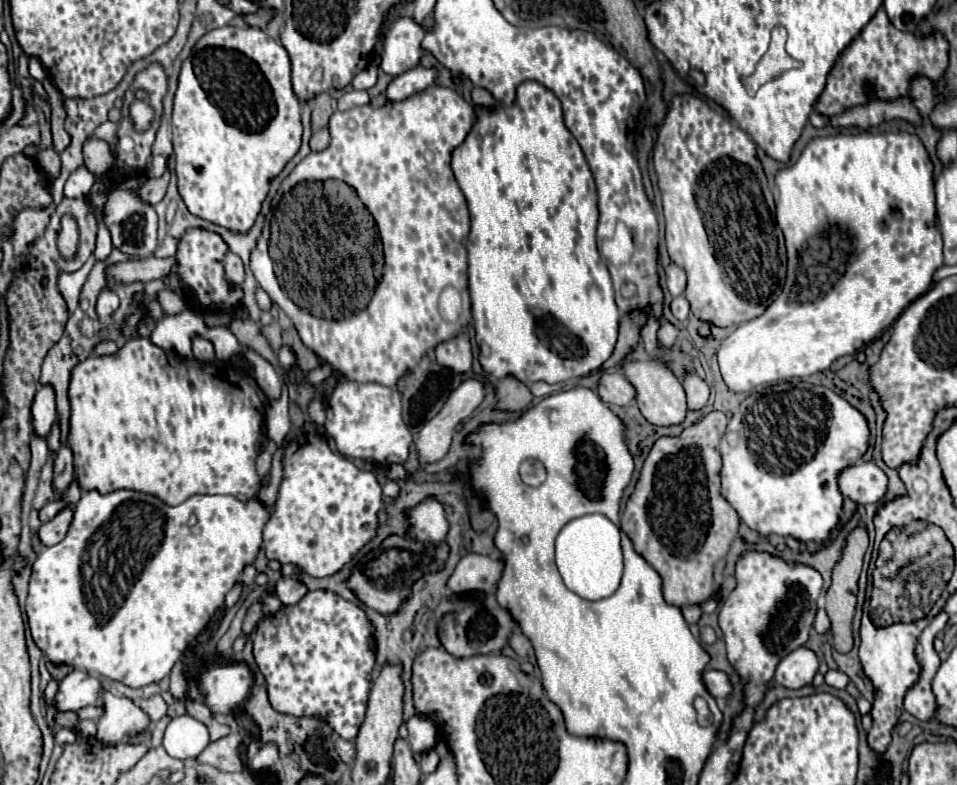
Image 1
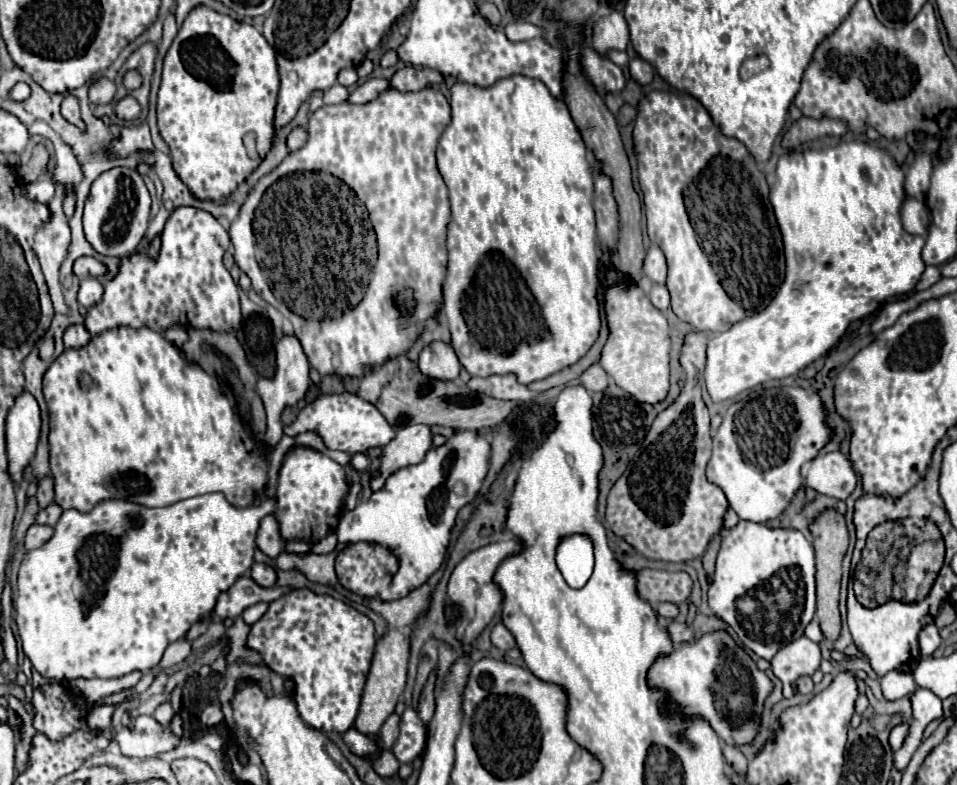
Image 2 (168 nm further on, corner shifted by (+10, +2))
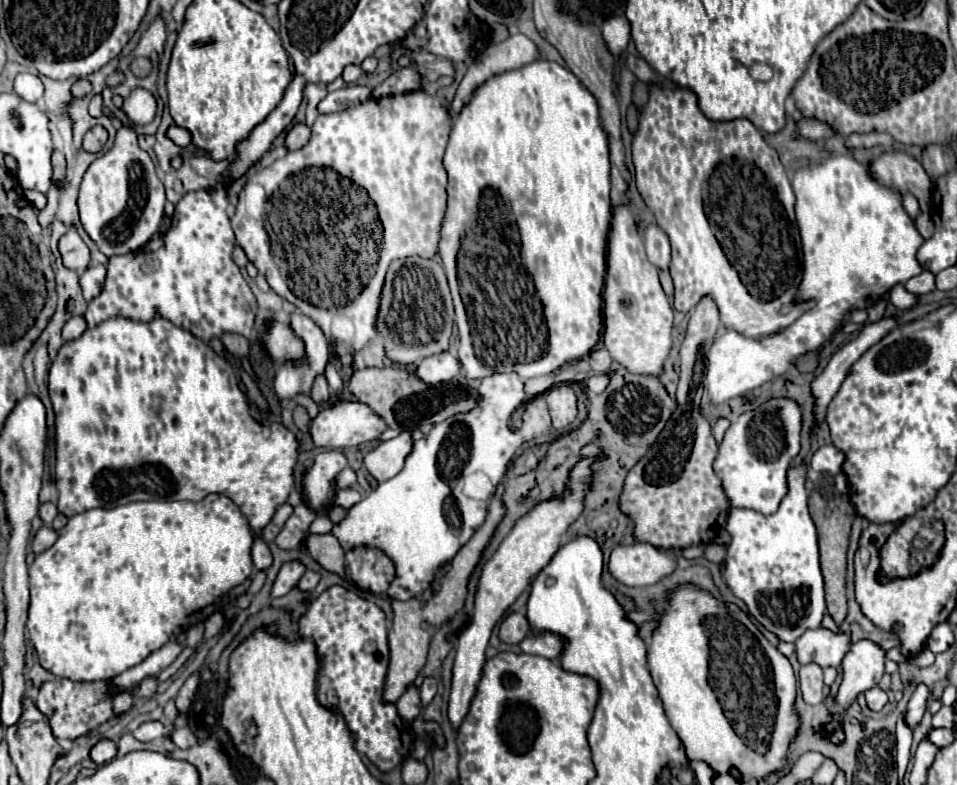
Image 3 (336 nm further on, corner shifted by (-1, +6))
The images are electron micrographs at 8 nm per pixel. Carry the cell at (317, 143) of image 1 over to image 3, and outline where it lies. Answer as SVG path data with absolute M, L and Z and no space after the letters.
M295 124L285 136L285 148L299 150L309 142L309 138L311 138L311 130L305 124Z

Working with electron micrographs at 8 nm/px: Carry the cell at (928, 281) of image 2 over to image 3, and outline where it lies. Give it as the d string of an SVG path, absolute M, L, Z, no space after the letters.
M921 272L919 276L913 276L911 280L907 280L905 284L907 292L911 294L927 294L931 290L935 290L935 276L931 272Z

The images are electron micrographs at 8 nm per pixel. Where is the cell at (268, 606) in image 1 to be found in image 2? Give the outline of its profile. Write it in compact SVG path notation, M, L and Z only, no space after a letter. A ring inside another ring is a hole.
M212 492L212 494L186 498L186 500L180 500L172 506L164 506L164 508L148 508L142 504L128 502L128 500L102 500L90 512L78 512L74 508L64 510L54 528L54 536L44 546L26 552L26 556L20 564L20 570L18 570L18 598L14 602L14 612L16 612L16 624L18 624L18 634L22 640L24 654L30 658L32 666L44 678L52 678L52 680L120 678L134 670L144 672L144 674L150 672L152 668L156 668L160 664L162 654L168 648L168 644L184 638L194 622L202 620L206 614L210 614L214 610L220 592L228 590L238 576L246 574L252 568L252 564L254 564L252 556L256 550L256 532L258 532L260 520L264 516L272 514L274 508L276 508L274 498L264 498L260 506L236 508L220 492ZM76 582L80 582L80 586L82 586L82 592L78 592L78 594L74 588Z

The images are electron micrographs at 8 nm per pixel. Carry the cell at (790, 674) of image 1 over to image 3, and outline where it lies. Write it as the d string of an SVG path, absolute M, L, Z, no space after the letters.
M827 628L807 630L797 642L797 658L801 664L815 662L821 668L839 666L847 650L851 648L851 634L847 632L831 632Z

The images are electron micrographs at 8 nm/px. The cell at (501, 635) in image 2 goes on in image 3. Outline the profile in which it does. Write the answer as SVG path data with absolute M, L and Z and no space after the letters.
M509 614L499 626L499 640L505 644L519 644L529 630L531 624L523 614Z

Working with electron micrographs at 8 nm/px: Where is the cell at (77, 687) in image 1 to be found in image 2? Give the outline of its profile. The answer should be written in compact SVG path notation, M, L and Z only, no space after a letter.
M132 672L128 676L122 676L122 678L114 678L114 680L104 680L104 678L92 678L92 680L86 680L86 678L76 678L76 680L70 680L70 690L76 692L76 694L82 694L88 702L96 702L108 694L114 694L114 692L120 692L124 688L130 688L134 686L138 680L140 680L140 672Z

